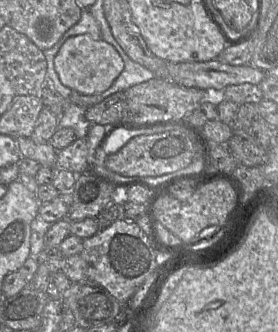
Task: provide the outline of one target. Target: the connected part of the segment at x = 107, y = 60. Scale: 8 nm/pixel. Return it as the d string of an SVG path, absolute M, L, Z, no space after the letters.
M89 34L70 37L61 46L54 58L54 67L63 85L82 95L99 94L108 89L124 69L124 62L117 50L102 39L94 39Z

